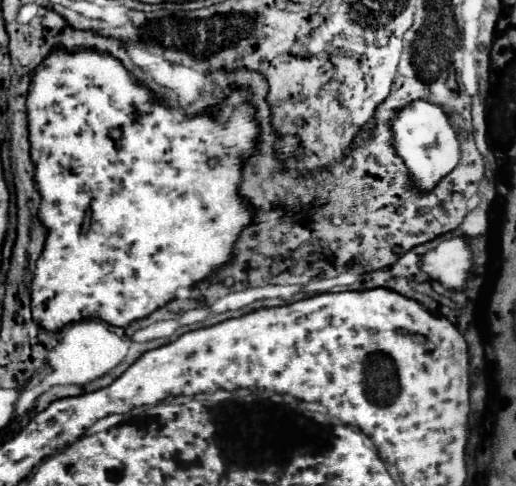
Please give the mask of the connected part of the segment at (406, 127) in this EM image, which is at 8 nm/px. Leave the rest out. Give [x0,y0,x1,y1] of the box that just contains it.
[393,100,459,192]

